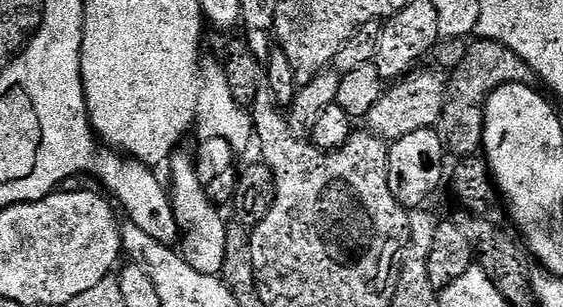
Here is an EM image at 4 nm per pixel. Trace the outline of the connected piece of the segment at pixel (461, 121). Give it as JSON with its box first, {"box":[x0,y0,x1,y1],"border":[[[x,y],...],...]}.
{"box":[439,38,535,160],"border":[[[478,38],[469,43],[467,57],[448,76],[449,94],[445,96],[445,105],[441,114],[439,134],[445,140],[450,156],[457,155],[458,160],[468,159],[482,150],[485,142],[485,106],[495,89],[508,83],[532,84],[535,76],[532,69],[507,45],[499,41]]]}

